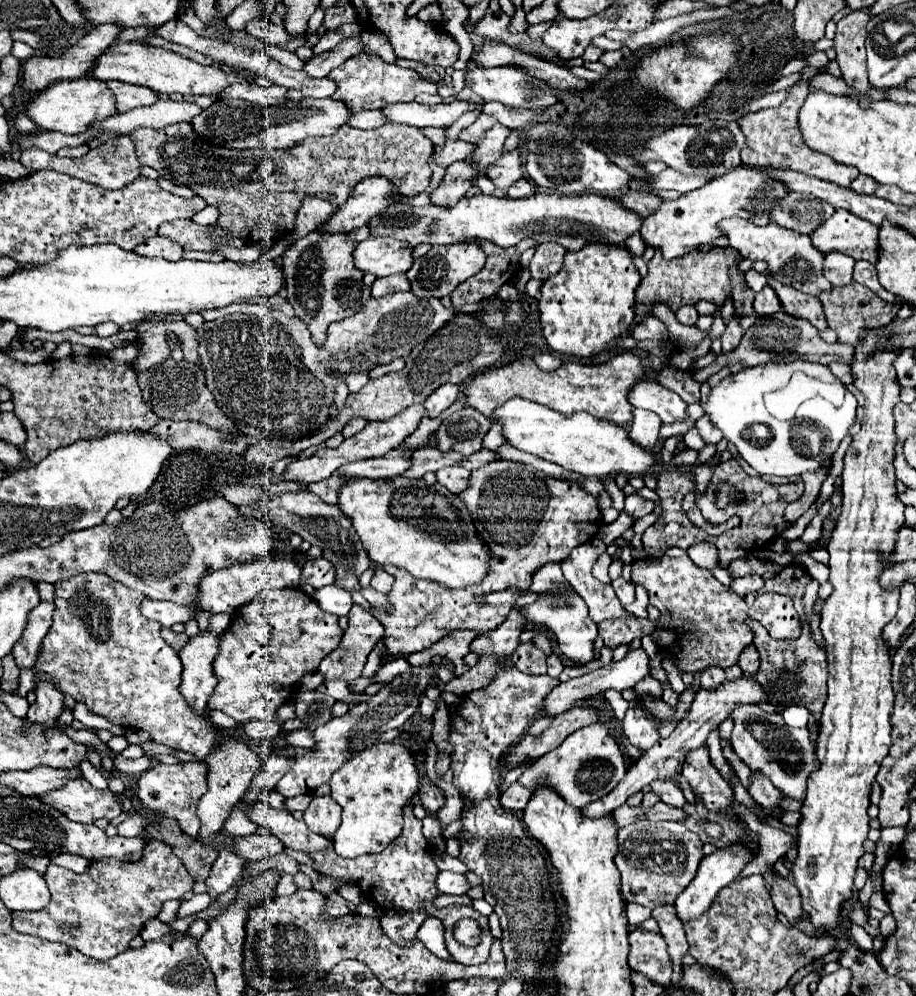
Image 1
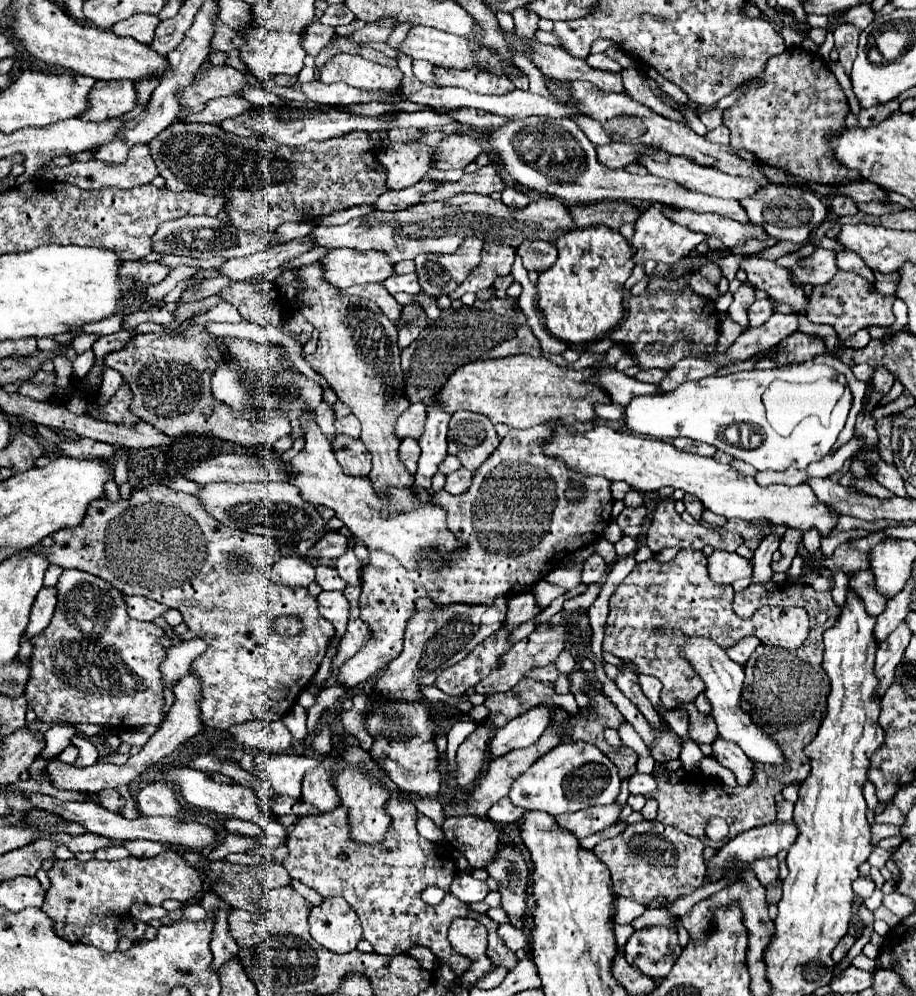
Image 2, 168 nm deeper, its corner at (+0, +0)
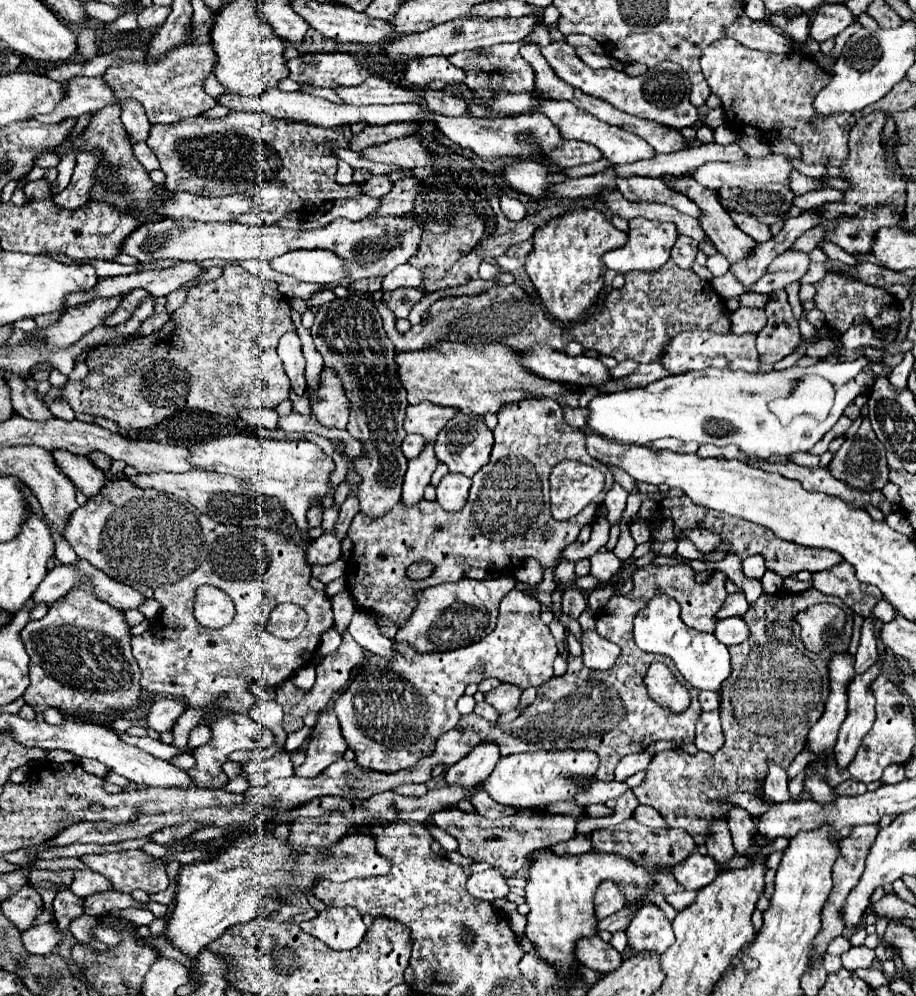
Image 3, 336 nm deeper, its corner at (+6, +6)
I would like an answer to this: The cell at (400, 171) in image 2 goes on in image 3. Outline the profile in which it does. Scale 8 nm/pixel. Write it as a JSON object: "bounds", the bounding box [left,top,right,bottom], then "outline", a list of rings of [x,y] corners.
{"bounds":[362,174,392,198],"outline":[[[382,174],[382,176],[374,176],[370,178],[368,182],[362,184],[362,192],[368,194],[368,196],[374,196],[374,198],[382,198],[386,196],[390,190],[392,190],[392,180],[388,174]]]}

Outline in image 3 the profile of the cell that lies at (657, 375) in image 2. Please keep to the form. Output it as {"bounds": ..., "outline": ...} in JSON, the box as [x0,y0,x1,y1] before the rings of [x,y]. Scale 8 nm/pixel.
{"bounds":[610,362,638,380],"outline":[[[620,362],[620,364],[618,364],[616,368],[612,368],[610,372],[612,372],[612,376],[618,380],[618,378],[624,378],[624,376],[632,374],[636,368],[638,368],[636,362]]]}

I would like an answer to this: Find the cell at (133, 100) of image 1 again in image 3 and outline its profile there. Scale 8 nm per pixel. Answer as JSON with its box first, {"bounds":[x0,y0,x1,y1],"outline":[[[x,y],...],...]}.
{"bounds":[36,76,116,124],"outline":[[[80,76],[68,80],[68,92],[64,100],[56,106],[56,110],[44,116],[36,116],[36,120],[46,124],[58,124],[68,118],[98,112],[108,104],[116,104],[116,92],[100,76],[98,78]]]}

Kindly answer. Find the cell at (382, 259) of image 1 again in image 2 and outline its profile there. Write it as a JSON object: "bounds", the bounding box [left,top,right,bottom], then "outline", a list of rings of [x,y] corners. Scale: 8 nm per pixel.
{"bounds":[316,248,392,288],"outline":[[[338,248],[338,250],[330,250],[324,258],[318,258],[316,262],[324,270],[324,280],[334,288],[348,288],[354,284],[368,284],[368,282],[384,282],[392,274],[392,264],[388,262],[388,256],[376,250],[358,252],[350,248]]]}

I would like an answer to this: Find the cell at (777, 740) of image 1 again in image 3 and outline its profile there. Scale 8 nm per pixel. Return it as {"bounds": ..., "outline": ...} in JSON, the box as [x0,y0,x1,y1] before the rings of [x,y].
{"bounds":[634,596,730,692],"outline":[[[656,596],[656,600],[650,600],[644,610],[640,610],[634,618],[634,640],[636,646],[644,652],[656,652],[670,656],[684,676],[684,680],[694,686],[696,690],[710,690],[720,692],[722,682],[730,676],[730,654],[724,644],[716,640],[714,634],[698,632],[690,626],[686,626],[680,620],[680,606],[670,596]]]}

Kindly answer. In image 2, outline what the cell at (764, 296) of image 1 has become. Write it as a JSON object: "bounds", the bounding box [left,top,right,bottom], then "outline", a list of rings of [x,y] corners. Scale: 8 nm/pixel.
{"bounds":[748,300,772,328],"outline":[[[756,300],[750,306],[750,310],[748,310],[748,318],[750,318],[748,328],[762,326],[770,316],[772,316],[772,304],[770,304],[770,300]]]}

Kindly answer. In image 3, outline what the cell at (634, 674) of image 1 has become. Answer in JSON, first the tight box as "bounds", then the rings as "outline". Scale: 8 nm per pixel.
{"bounds":[446,744,500,788],"outline":[[[478,744],[468,756],[448,768],[446,782],[474,788],[492,774],[500,758],[498,744]]]}

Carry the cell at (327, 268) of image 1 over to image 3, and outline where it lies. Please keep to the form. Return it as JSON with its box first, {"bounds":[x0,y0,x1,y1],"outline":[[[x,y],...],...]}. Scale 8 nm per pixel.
{"bounds":[312,300,408,518],"outline":[[[364,300],[364,304],[320,306],[314,318],[312,336],[324,358],[324,368],[336,370],[342,380],[342,388],[350,404],[348,432],[364,446],[364,456],[354,458],[356,470],[364,476],[364,484],[360,486],[360,510],[368,512],[372,518],[382,516],[400,500],[408,464],[400,450],[406,436],[402,422],[408,402],[406,388],[402,386],[396,370],[394,344],[386,336],[382,316],[374,308],[372,300]]]}

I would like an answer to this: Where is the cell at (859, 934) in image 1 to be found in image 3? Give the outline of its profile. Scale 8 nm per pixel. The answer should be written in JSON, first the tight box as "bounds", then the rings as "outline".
{"bounds":[842,946,874,970],"outline":[[[852,946],[848,952],[842,954],[842,964],[846,970],[870,968],[874,964],[874,950],[866,946]]]}

